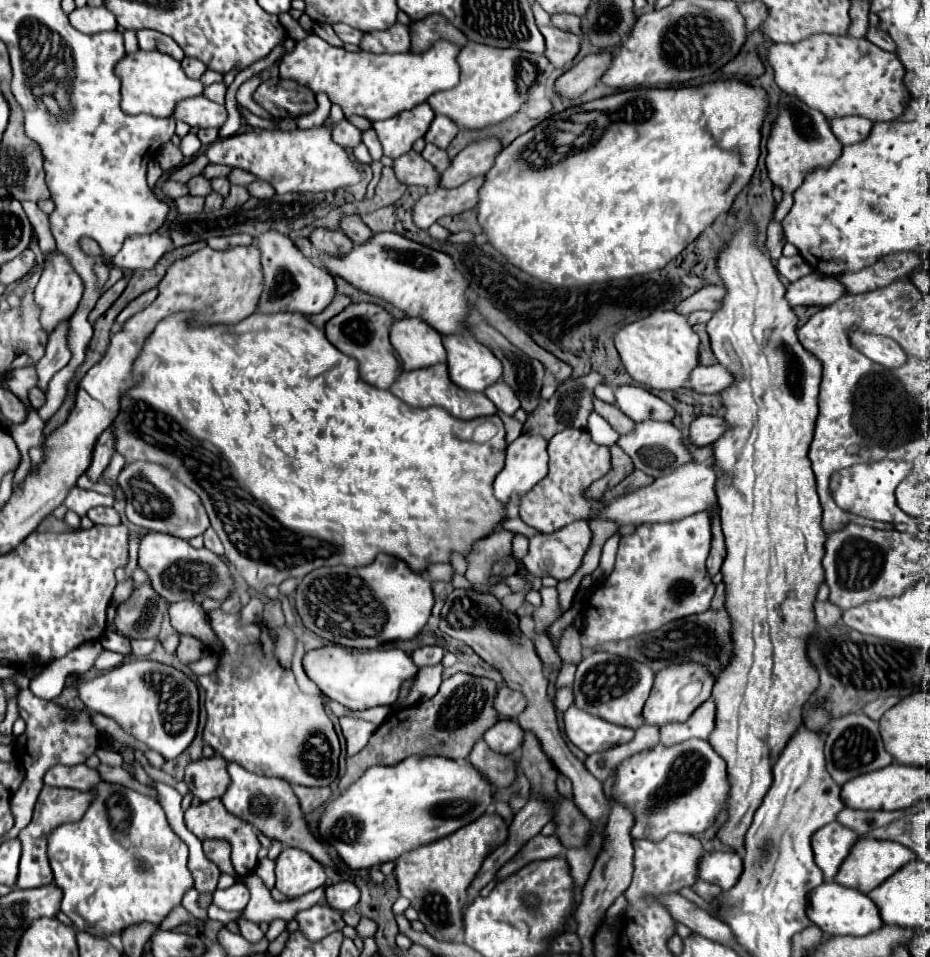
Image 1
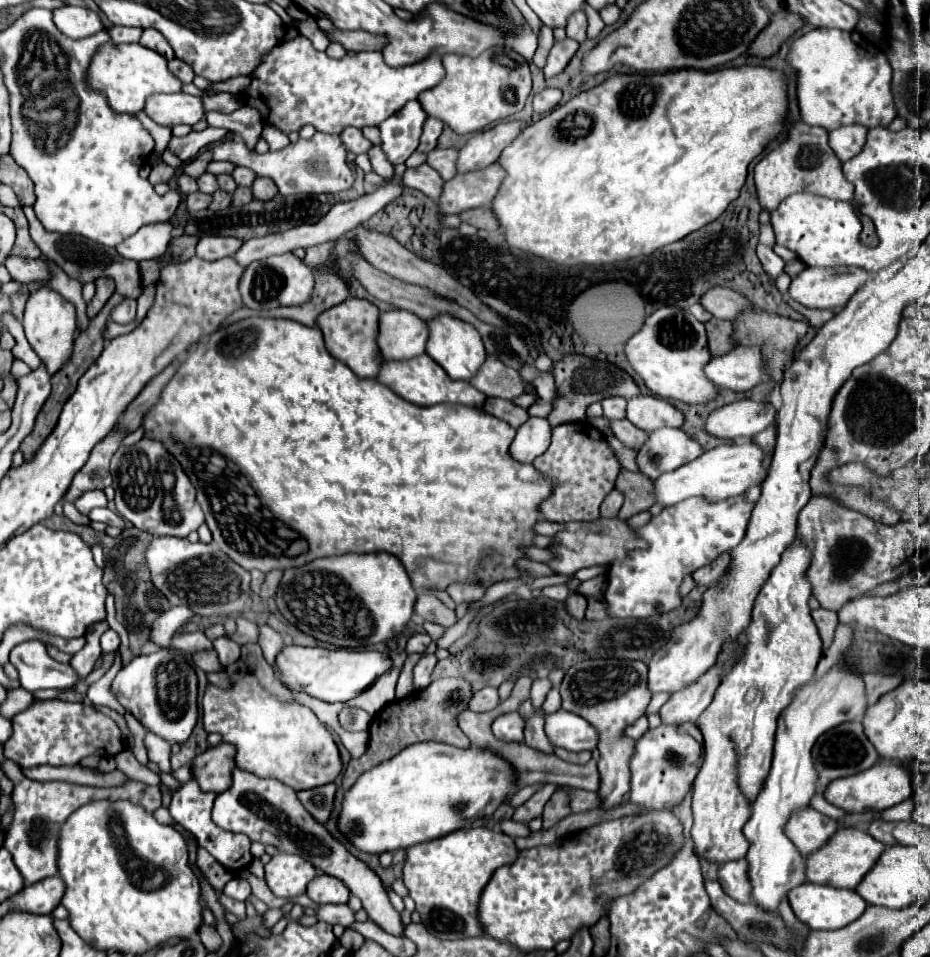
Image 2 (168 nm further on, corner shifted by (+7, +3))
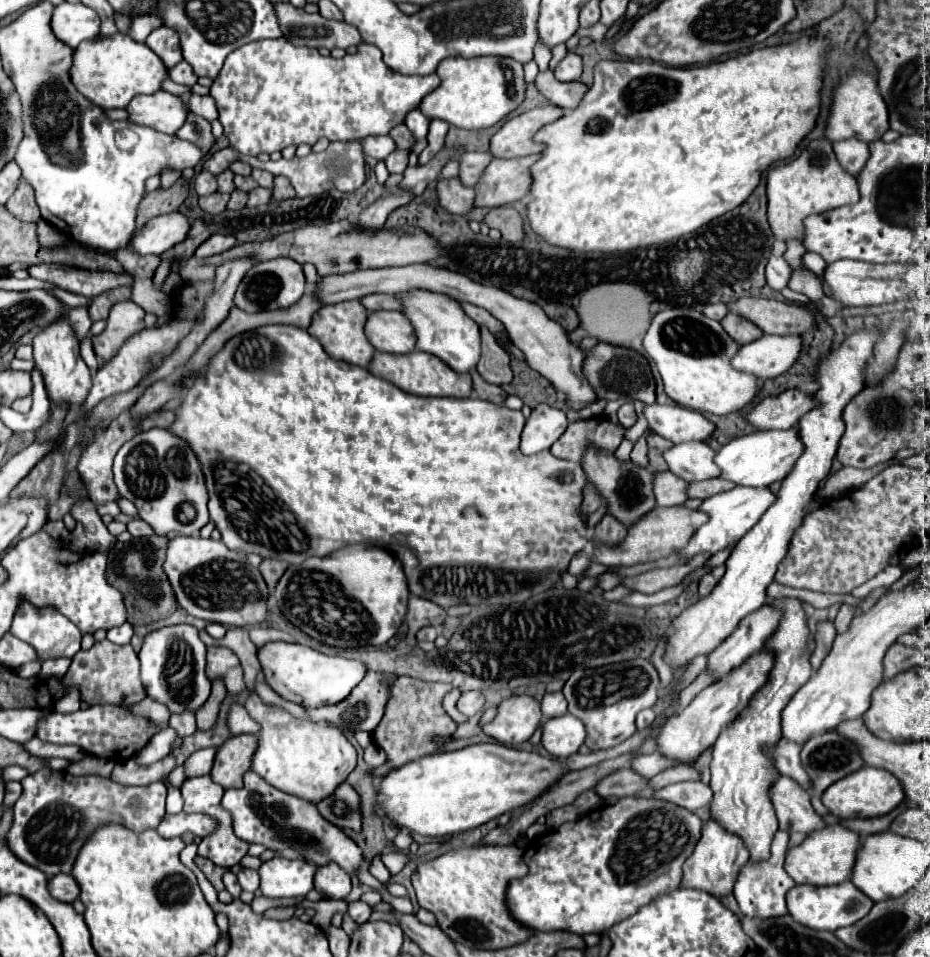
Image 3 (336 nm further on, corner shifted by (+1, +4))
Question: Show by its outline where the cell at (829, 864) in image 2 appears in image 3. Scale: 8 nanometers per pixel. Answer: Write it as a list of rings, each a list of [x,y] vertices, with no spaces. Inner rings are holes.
[[[824,826],[822,830],[806,836],[798,846],[790,846],[786,850],[784,870],[796,884],[842,884],[850,878],[850,870],[860,846],[860,836],[846,830],[844,826]]]

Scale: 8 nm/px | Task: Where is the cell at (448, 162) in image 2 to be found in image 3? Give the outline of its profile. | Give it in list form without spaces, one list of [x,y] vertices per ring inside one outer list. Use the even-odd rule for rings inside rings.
[[[464,152],[460,160],[460,182],[470,188],[476,186],[492,158],[494,156],[490,156],[488,152]]]

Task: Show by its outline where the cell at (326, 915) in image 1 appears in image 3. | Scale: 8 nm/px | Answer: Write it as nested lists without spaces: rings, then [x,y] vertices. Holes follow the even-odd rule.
[[[356,900],[356,902],[350,904],[348,914],[350,914],[358,924],[364,924],[364,922],[368,922],[368,918],[370,918],[370,914],[372,914],[372,908],[370,908],[366,902]]]

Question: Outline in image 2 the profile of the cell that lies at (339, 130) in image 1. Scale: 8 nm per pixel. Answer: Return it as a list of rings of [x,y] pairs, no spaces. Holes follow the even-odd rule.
[[[346,127],[342,133],[340,133],[340,139],[344,143],[344,147],[352,153],[366,153],[368,147],[372,147],[372,143],[368,139],[364,139],[362,131],[356,129],[356,127]]]

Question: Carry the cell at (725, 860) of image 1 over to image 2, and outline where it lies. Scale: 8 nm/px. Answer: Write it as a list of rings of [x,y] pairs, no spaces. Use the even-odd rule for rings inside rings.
[[[746,859],[728,861],[722,863],[718,869],[718,883],[722,889],[736,901],[748,903],[748,875],[746,875],[748,863]]]

